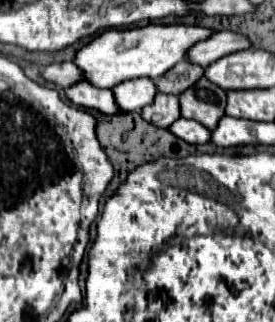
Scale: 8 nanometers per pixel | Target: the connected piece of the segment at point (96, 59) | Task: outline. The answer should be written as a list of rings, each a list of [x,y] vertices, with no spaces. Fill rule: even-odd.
[[[145,25],[125,31],[105,31],[77,53],[75,63],[85,73],[85,79],[95,87],[113,89],[121,81],[135,77],[149,77],[157,81],[173,65],[187,57],[193,43],[205,41],[211,33],[211,29],[197,25]]]

